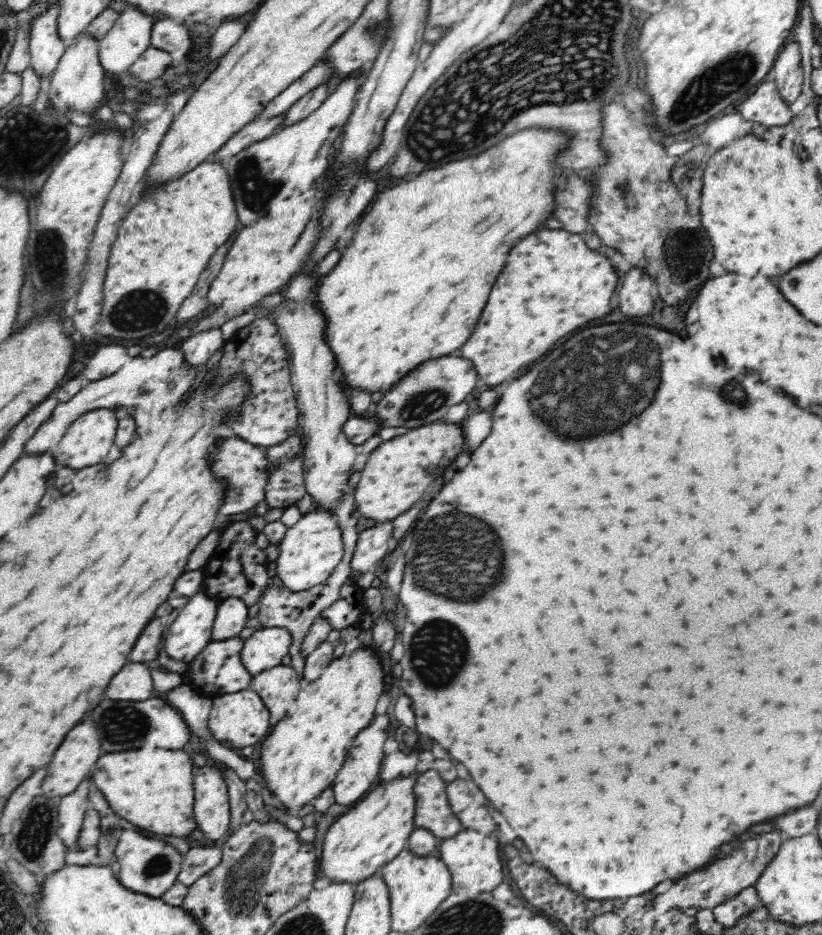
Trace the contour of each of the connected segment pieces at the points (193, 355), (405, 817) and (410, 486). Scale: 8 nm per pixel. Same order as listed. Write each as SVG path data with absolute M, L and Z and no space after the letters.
M220 327L193 333L181 341L182 353L190 369L196 373L206 367L215 352L223 345L224 334Z
M416 773L384 782L351 806L348 812L340 815L325 834L324 848L318 862L318 876L327 876L332 883L358 884L365 878L378 874L380 868L407 849L415 829L414 784L418 778L419 774Z
M438 420L383 441L371 454L356 482L356 509L362 517L380 523L392 522L410 510L442 472L464 452L464 430L460 424Z

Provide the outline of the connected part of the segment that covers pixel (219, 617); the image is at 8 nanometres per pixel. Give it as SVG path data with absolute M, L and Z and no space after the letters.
M230 597L218 602L216 620L212 626L212 641L236 637L246 627L248 605L242 599Z

